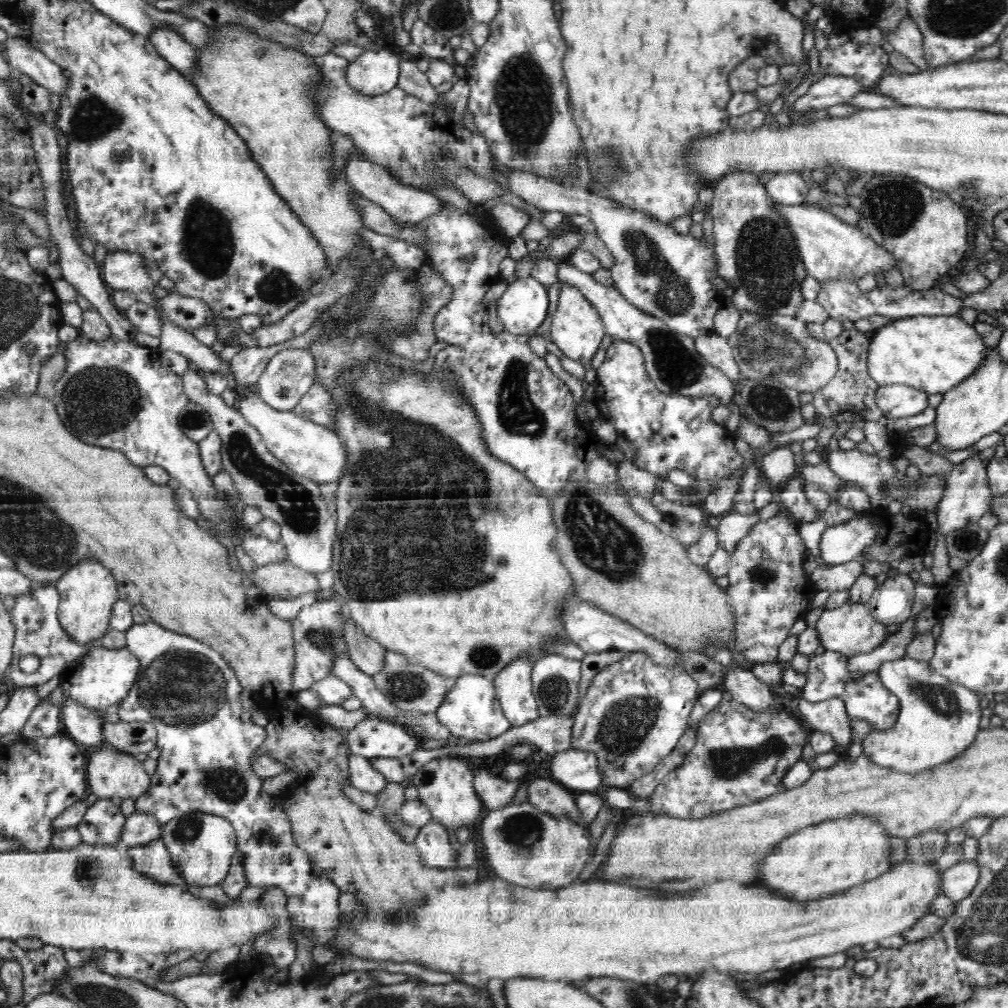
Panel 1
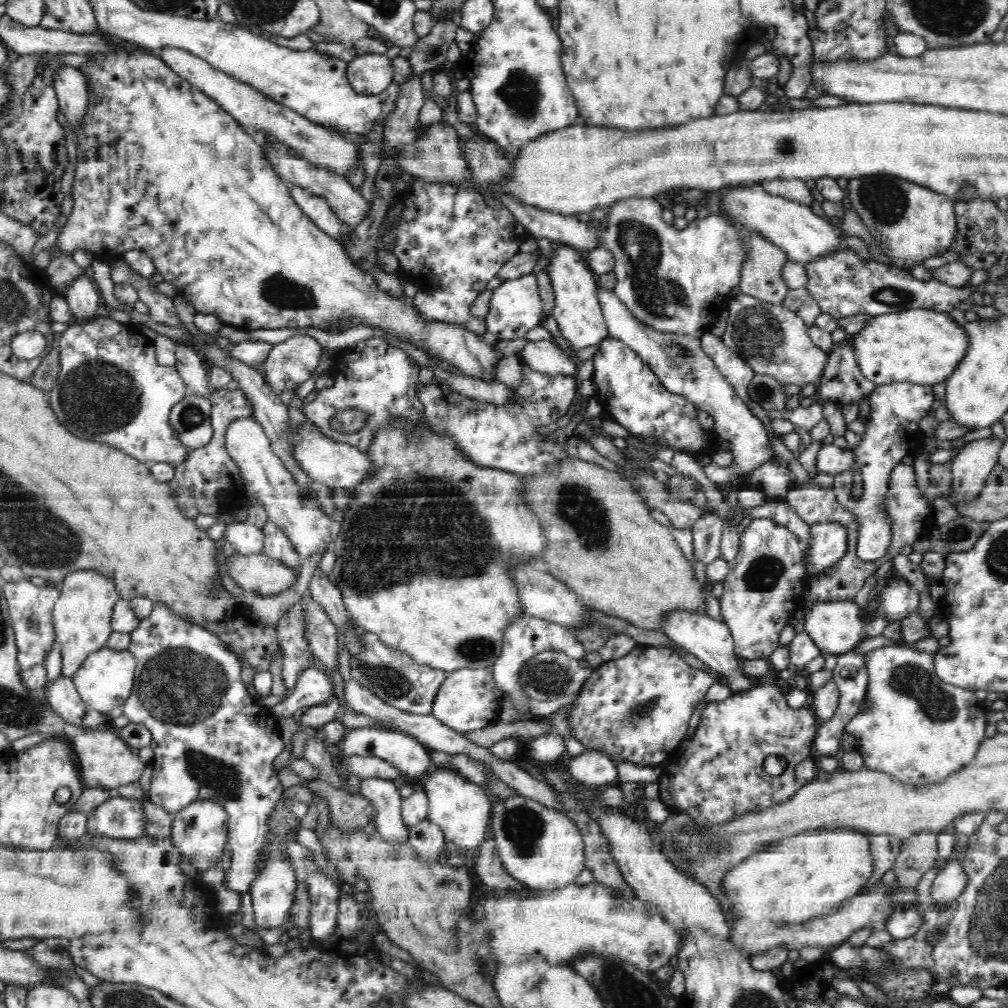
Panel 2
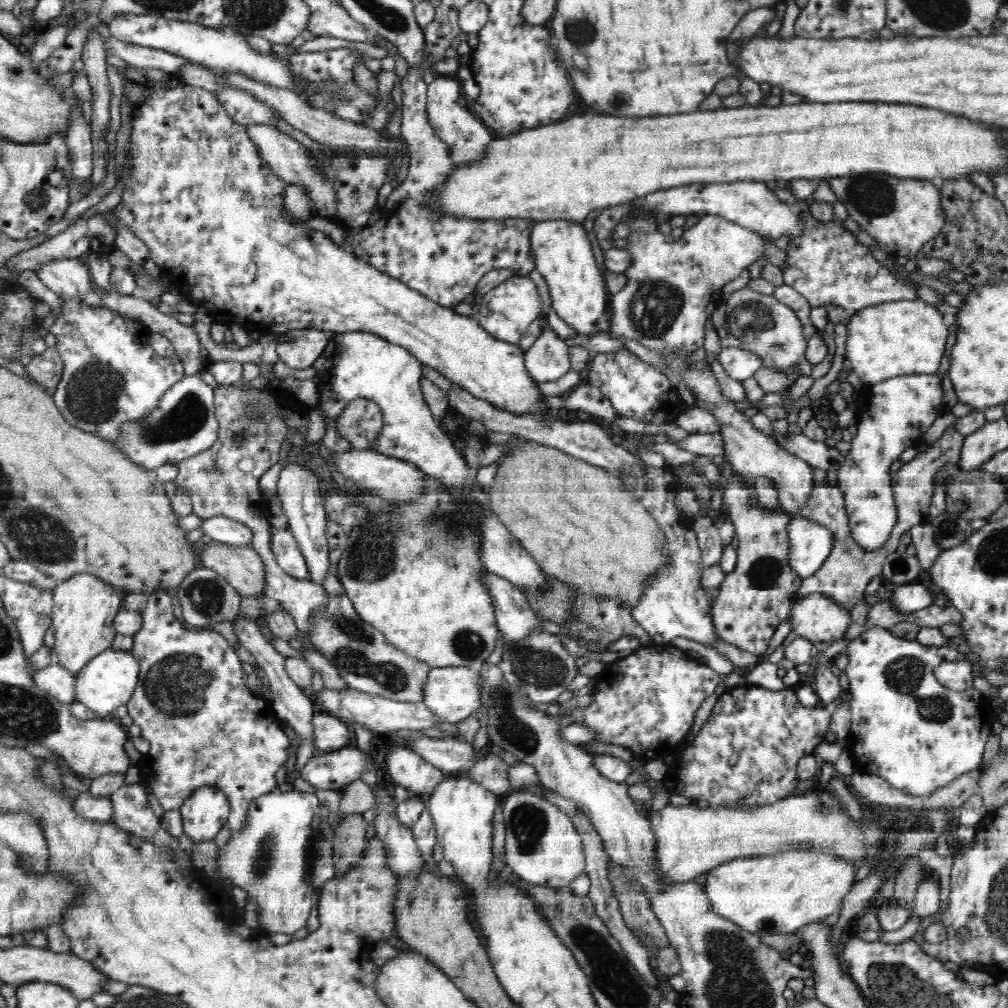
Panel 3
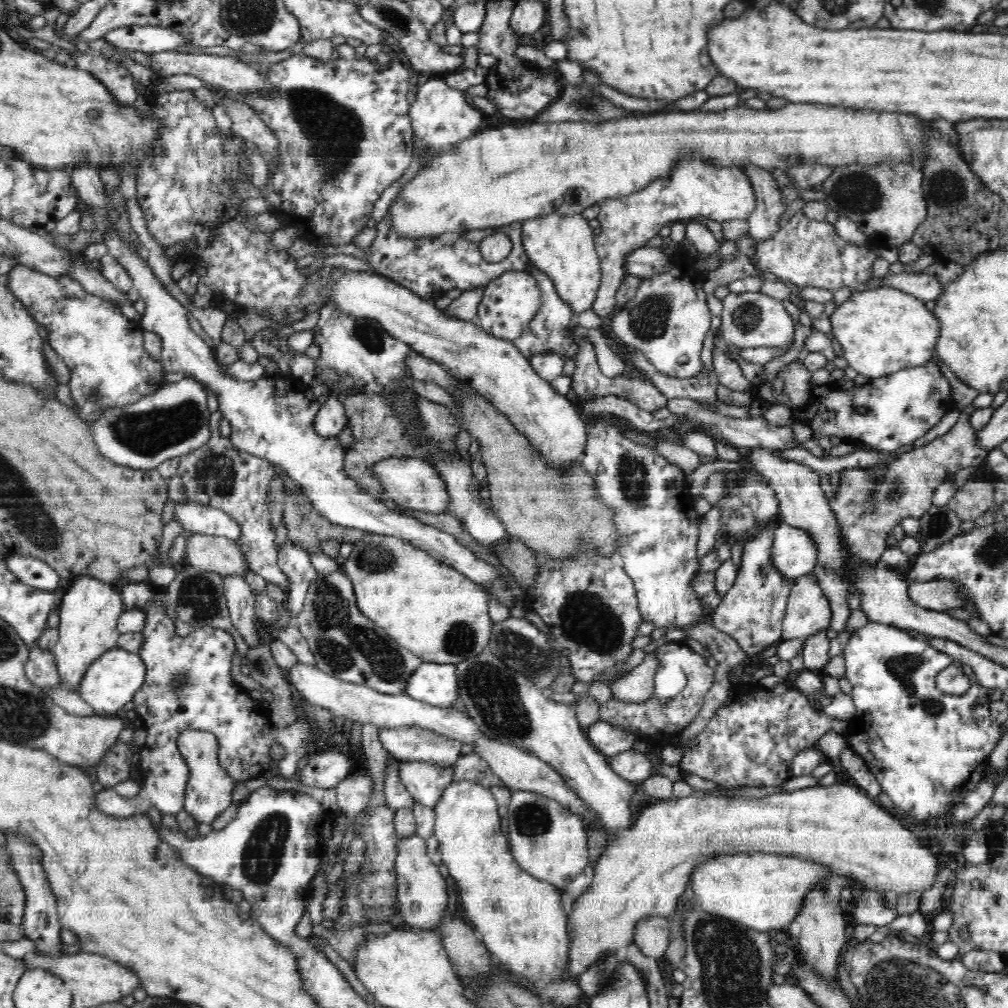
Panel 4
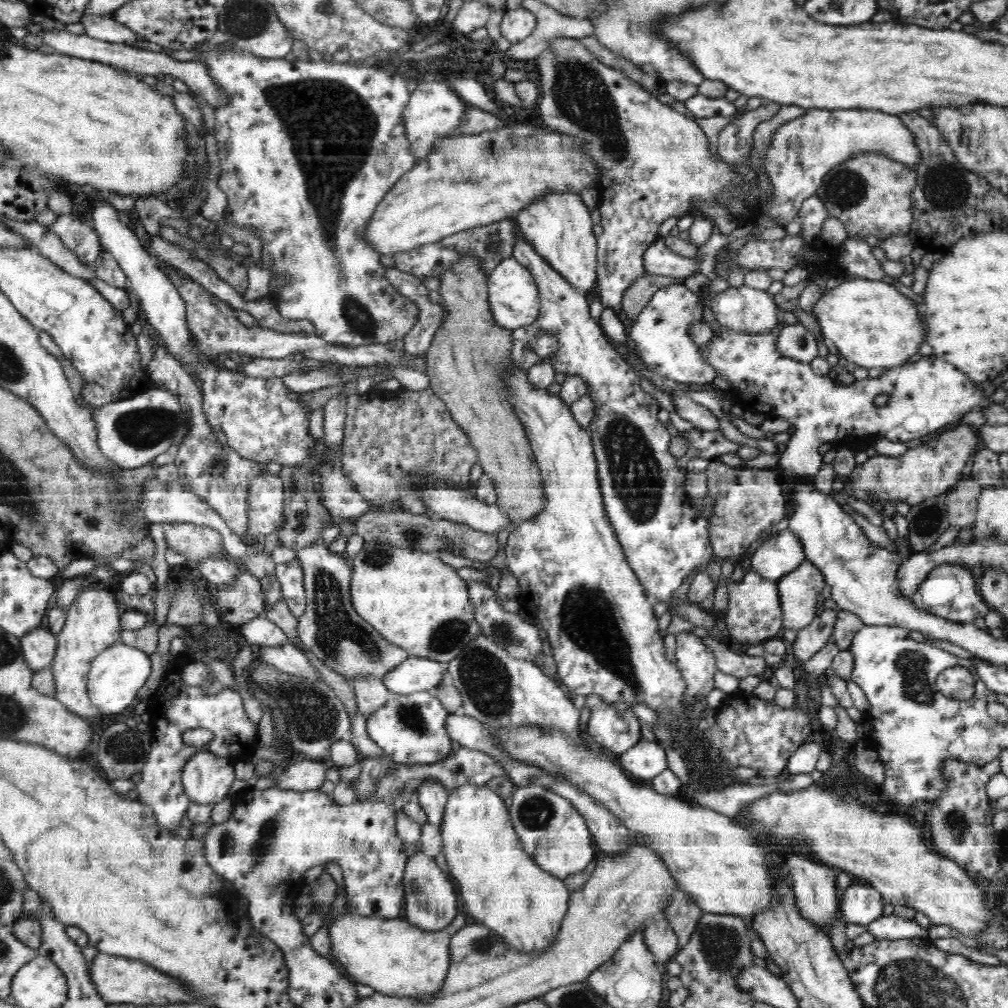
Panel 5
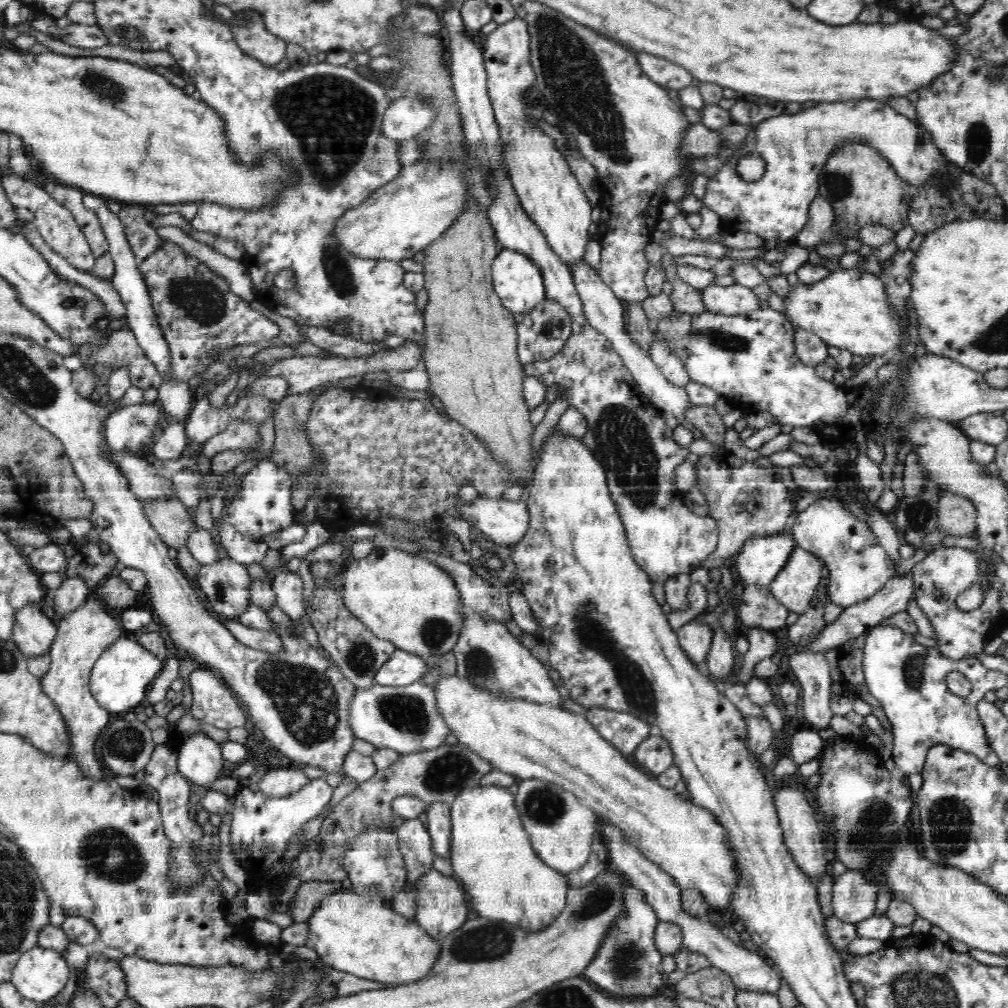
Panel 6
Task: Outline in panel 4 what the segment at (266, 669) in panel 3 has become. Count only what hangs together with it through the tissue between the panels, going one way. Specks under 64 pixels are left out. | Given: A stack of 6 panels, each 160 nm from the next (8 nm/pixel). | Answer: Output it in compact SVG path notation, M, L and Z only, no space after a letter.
M222 576L225 580L224 595L230 611L234 630L242 636L248 648L260 646L260 634L254 612L254 595L241 576Z

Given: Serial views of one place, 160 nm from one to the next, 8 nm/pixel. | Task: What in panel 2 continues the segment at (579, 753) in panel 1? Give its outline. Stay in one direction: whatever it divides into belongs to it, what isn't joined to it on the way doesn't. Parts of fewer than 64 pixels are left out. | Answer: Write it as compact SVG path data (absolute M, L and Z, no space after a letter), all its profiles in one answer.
M598 751L571 756L567 764L569 764L569 775L574 777L574 780L594 787L605 787L610 783L616 783L622 774L604 753Z

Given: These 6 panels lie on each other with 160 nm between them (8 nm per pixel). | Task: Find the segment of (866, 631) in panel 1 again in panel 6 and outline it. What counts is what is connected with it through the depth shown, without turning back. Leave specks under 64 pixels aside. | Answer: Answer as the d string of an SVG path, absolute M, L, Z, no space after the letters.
M795 545L782 570L770 582L774 598L791 614L804 614L818 596L823 562L812 552Z

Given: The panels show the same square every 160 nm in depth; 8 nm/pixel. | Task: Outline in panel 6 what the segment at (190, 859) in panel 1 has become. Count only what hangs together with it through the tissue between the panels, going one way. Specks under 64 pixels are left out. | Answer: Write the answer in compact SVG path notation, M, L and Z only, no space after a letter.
M206 734L186 736L178 754L177 769L188 783L210 791L210 785L222 774L224 766L220 743Z

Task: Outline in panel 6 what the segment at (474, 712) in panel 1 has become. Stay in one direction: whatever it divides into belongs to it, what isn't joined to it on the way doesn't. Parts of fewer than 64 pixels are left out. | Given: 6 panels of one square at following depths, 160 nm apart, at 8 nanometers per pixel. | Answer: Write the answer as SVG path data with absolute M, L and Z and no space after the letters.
M398 650L376 672L375 682L384 686L402 686L420 681L426 674L426 661L411 651Z

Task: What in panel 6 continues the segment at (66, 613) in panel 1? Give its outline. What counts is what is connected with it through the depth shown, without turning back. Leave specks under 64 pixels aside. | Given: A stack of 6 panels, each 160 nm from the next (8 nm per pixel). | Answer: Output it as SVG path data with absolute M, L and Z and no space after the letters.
M93 595L76 610L62 618L49 650L50 670L42 676L42 691L58 707L62 719L66 721L70 735L70 758L74 759L86 777L101 779L102 766L96 759L97 744L101 732L108 726L109 711L94 697L89 687L89 678L98 657L113 642L126 635L126 630L104 609L104 603Z

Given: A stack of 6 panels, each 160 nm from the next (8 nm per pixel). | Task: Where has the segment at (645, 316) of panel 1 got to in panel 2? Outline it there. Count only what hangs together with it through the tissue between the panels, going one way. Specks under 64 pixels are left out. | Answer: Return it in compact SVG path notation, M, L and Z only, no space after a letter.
M598 288L597 299L610 337L620 340L633 349L652 369L666 390L682 395L694 403L699 410L710 413L715 422L712 430L720 440L730 440L736 462L729 467L720 467L711 462L704 468L706 476L712 479L717 487L725 487L730 479L737 478L736 474L757 470L762 464L777 459L764 424L752 414L750 408L734 390L733 385L718 371L716 363L702 351L699 339L659 332L654 327L644 325L632 316L630 309L620 301L613 290Z

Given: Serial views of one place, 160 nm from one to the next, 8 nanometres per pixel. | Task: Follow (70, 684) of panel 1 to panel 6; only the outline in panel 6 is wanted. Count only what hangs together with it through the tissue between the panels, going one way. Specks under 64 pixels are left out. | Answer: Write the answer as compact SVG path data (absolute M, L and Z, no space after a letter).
M126 634L113 642L94 663L89 678L93 697L109 712L133 710L146 696L152 680L159 676L164 662Z

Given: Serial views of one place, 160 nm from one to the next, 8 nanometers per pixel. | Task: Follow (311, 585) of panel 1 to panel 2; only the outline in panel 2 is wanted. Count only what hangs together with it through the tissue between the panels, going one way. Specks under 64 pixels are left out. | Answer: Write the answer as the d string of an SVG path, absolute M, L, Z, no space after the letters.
M263 552L248 555L236 553L227 557L226 563L236 585L262 596L276 595L289 590L296 583L299 574L299 568L287 567Z

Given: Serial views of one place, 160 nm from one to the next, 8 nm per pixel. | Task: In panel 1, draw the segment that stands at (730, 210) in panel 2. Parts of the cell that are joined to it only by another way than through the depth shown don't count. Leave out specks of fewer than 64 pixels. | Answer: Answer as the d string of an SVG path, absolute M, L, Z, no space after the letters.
M779 204L774 206L774 210L778 211L778 214L782 215L783 222L786 222L790 227L791 234L794 235L794 242L796 248L798 248L798 255L806 267L806 272L812 278L815 278L818 282L826 282L826 280L851 280L851 282L858 282L860 278L868 276L876 276L876 274L882 274L882 272L888 272L892 268L896 268L894 257L890 256L890 253L883 249L870 238L870 235L866 231L844 222L842 219L834 216L830 211L820 209L817 205L803 205L803 204Z

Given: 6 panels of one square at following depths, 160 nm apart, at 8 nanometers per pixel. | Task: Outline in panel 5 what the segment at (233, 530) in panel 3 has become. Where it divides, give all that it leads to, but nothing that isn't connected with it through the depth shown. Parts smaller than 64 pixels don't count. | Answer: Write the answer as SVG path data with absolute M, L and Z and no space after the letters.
M157 478L148 480L144 484L144 492L142 492L142 505L144 505L144 515L150 523L175 522L176 524L182 524L182 522L187 522L196 526L210 527L222 535L224 550L229 554L228 556L236 559L244 556L246 552L247 545L245 541L233 530L230 530L221 514L210 507L208 503L202 502L198 495L184 488L178 479L169 483L159 481Z

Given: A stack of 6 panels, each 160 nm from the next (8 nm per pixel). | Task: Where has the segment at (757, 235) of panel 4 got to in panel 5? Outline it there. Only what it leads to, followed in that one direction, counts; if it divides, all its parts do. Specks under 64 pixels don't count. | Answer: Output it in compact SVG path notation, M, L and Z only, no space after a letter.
M770 102L768 106L762 105L752 112L745 112L734 122L728 123L718 136L717 153L720 158L729 165L746 164L750 152L754 151L754 130L760 122L774 118L781 109L780 106L779 103Z

